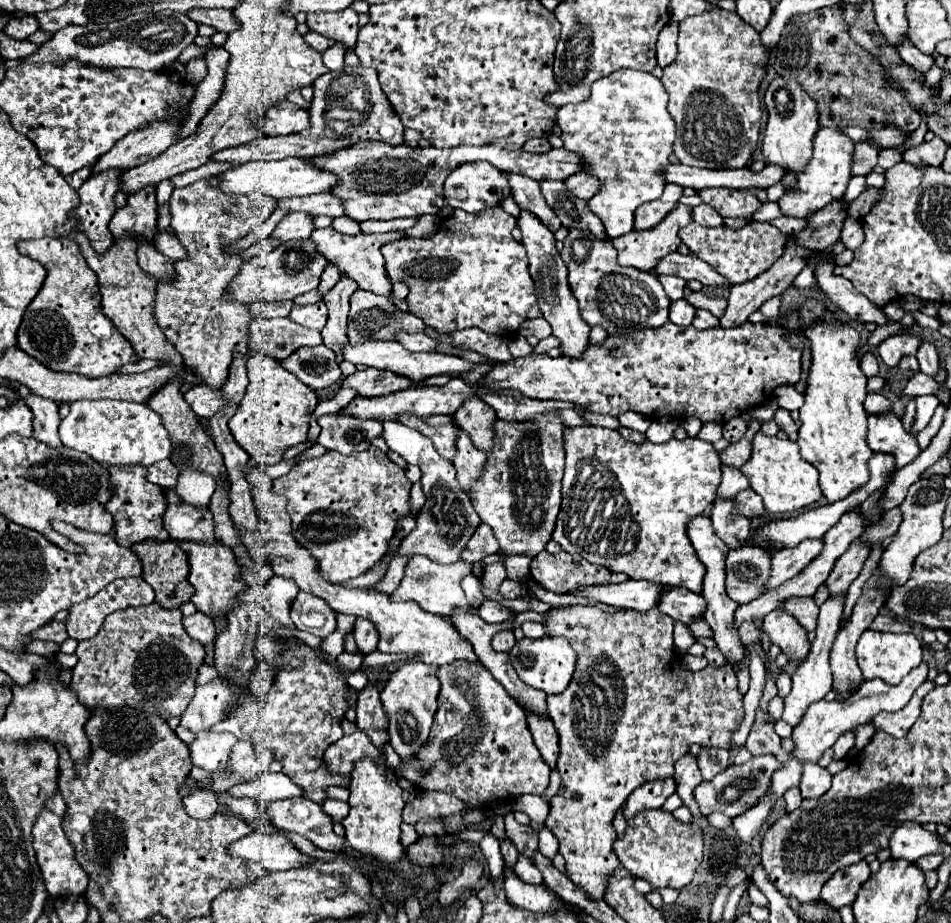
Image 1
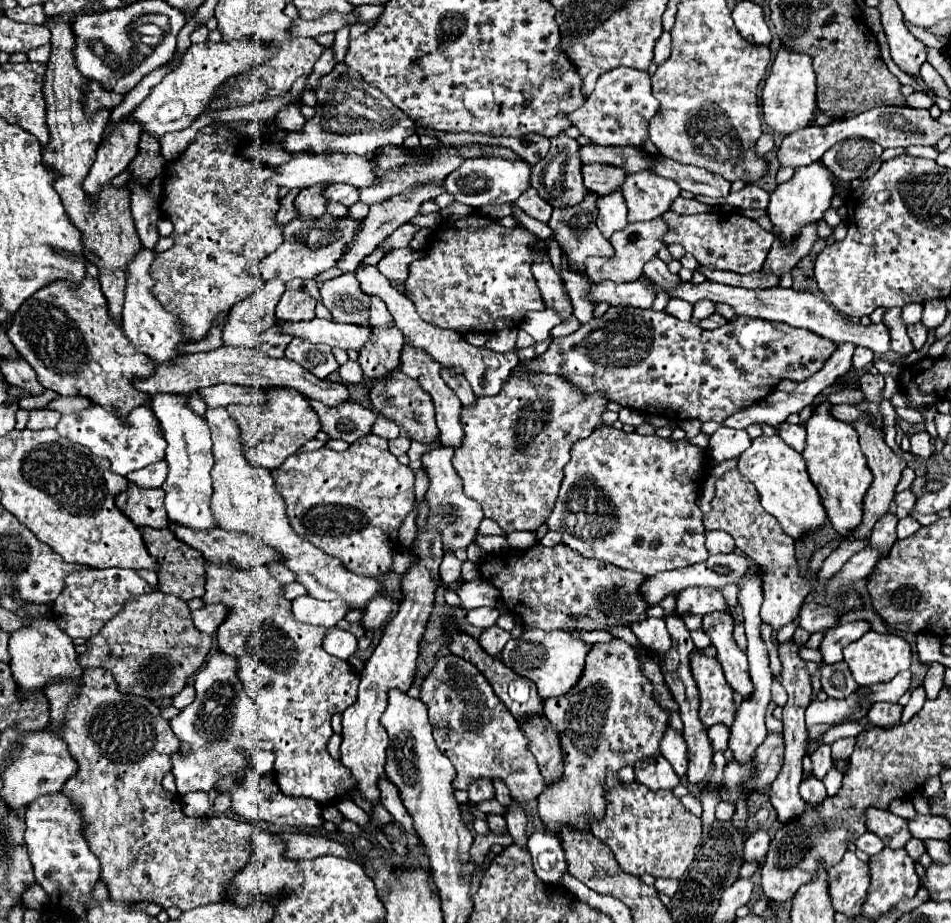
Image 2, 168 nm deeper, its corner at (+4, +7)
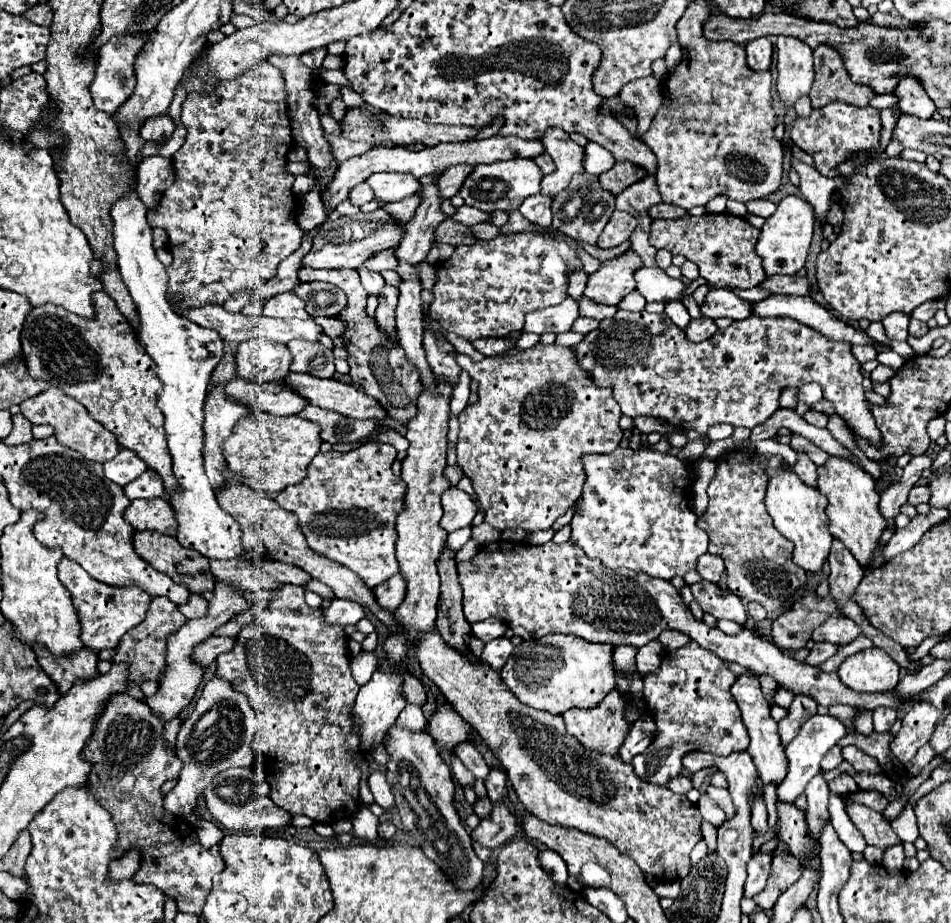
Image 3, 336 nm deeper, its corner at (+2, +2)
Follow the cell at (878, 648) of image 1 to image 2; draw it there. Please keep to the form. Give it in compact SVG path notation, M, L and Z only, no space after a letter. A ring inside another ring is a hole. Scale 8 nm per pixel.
M868 631L856 643L850 643L848 647L844 647L844 663L848 665L848 669L852 671L852 677L860 687L884 683L892 679L894 675L910 667L910 659L912 659L910 645L900 635L880 635L876 631Z

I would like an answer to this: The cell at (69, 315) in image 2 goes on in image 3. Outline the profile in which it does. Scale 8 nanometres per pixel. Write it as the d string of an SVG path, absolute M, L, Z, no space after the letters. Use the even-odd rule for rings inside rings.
M104 290L94 292L92 298L94 318L66 312L56 304L42 304L30 310L20 338L28 374L84 404L90 416L116 436L120 446L138 452L150 470L160 472L166 496L170 496L174 474L162 426L164 416L156 406L156 392L162 384L154 376L154 362L144 352L138 352L134 330L114 300Z

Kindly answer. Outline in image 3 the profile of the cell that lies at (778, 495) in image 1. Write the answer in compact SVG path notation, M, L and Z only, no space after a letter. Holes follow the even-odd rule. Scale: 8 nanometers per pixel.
M788 464L778 468L766 466L764 474L768 476L768 492L766 492L766 510L774 520L774 526L780 534L794 542L794 562L806 572L818 572L822 562L830 554L832 536L828 532L828 520L824 514L826 498L818 492L818 488L804 484Z

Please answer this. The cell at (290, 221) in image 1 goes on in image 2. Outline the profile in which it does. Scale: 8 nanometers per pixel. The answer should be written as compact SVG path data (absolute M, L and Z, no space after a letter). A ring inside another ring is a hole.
M318 183L316 187L308 187L308 189L300 191L300 195L294 201L300 219L320 219L326 213L328 201L324 199L324 187L328 187L328 185Z

